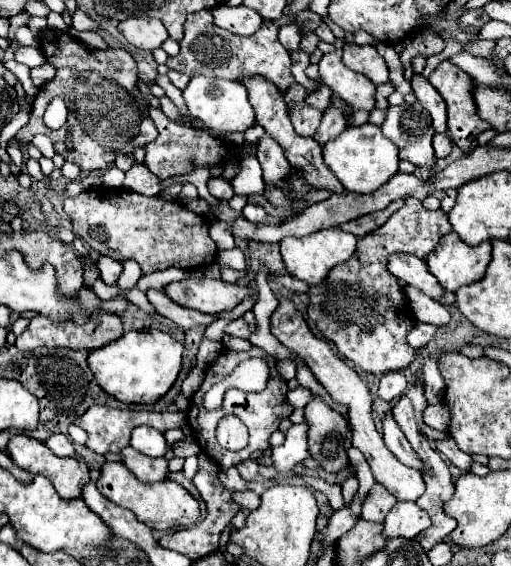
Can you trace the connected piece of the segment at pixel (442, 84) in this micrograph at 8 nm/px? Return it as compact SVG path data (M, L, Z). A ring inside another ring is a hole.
M442 61L430 75L428 79L436 89L438 93L442 95L442 99L446 101L446 109L448 109L448 133L452 137L452 141L462 149L462 151L470 151L470 145L472 141L486 129L490 129L490 123L482 121L476 113L476 105L474 105L474 99L472 99L472 87L474 87L474 79L464 73L460 67L456 67L454 63L450 61Z

